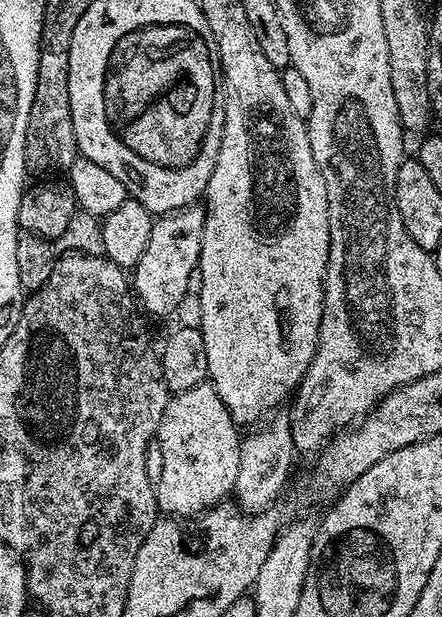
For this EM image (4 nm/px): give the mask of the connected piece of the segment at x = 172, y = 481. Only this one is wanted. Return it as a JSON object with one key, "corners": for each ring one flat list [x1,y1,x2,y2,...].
{"corners":[[200,382,195,388,187,388,187,392,172,395,167,408,161,417,157,429,155,450,161,453,161,475,155,478,157,509,162,515,176,516,181,520,189,520,204,514,212,506,220,506,225,497,233,494,235,476,239,476,239,448,242,435,234,422,231,412,219,400,219,392,215,392,212,382]]}

